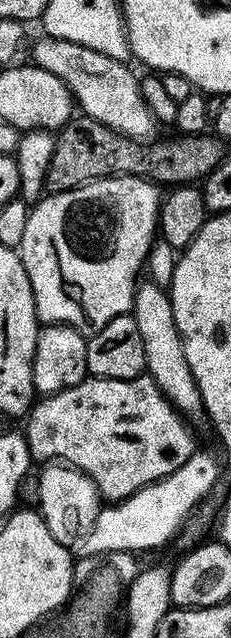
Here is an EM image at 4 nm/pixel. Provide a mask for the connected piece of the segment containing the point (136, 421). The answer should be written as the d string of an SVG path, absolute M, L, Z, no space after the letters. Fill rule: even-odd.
M146 374L132 380L88 375L77 386L44 395L30 409L26 420L25 435L32 461L62 462L79 468L92 479L100 497L107 502L126 500L134 492L140 492L146 484L156 484L165 479L176 472L197 448L191 437L191 428L187 425L190 423Z

